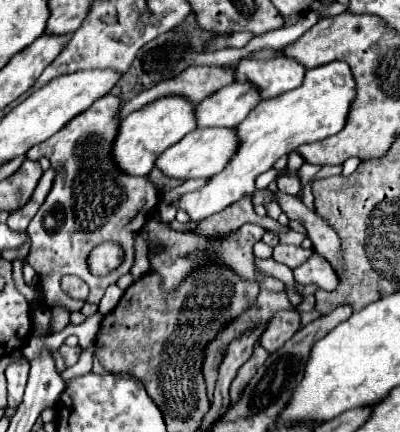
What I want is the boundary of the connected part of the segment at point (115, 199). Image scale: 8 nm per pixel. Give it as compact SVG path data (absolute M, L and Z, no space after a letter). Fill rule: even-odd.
M107 94L99 98L87 112L73 118L57 134L47 138L43 144L33 146L26 157L31 160L49 158L51 168L57 172L53 188L47 200L41 204L39 212L29 222L27 234L31 238L29 264L43 274L39 278L39 288L43 292L43 302L63 304L67 310L81 310L85 302L99 304L105 288L115 284L121 274L127 274L135 262L135 234L151 218L159 204L159 192L149 176L125 174L111 156L113 142L119 130L121 98ZM81 224L101 224L97 230L83 230ZM105 240L121 242L127 258L111 276L97 278L87 272L87 256L91 248ZM65 274L79 276L89 286L87 300L75 300L61 290L61 278Z

